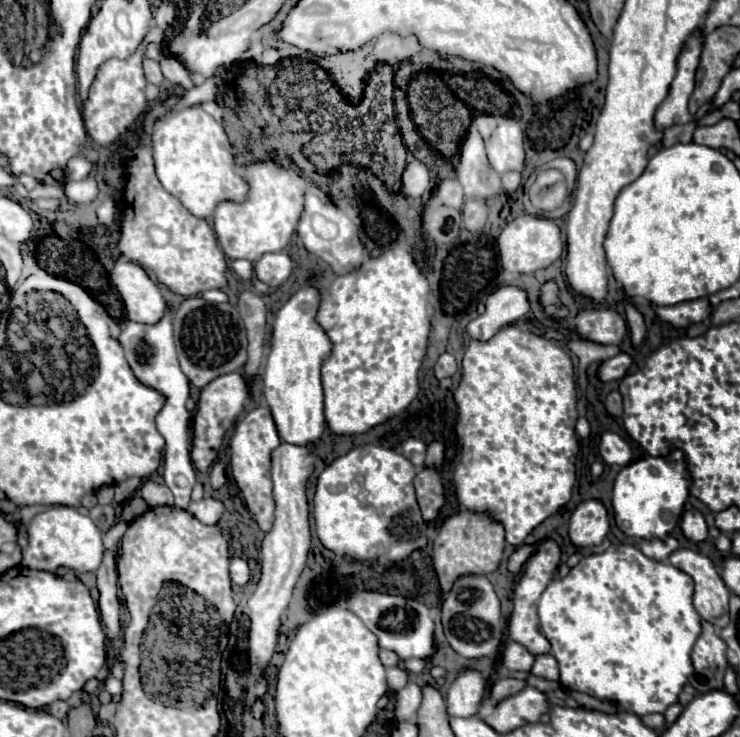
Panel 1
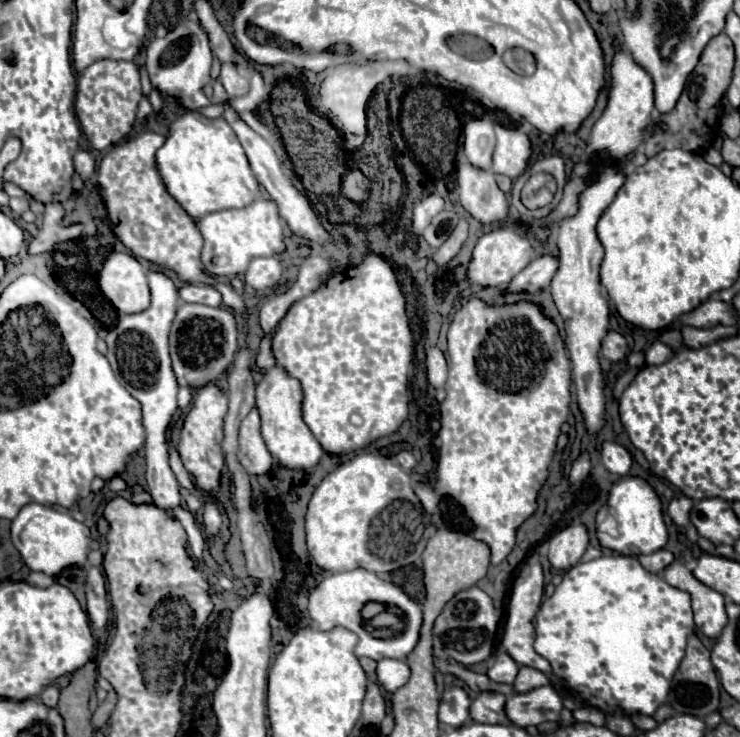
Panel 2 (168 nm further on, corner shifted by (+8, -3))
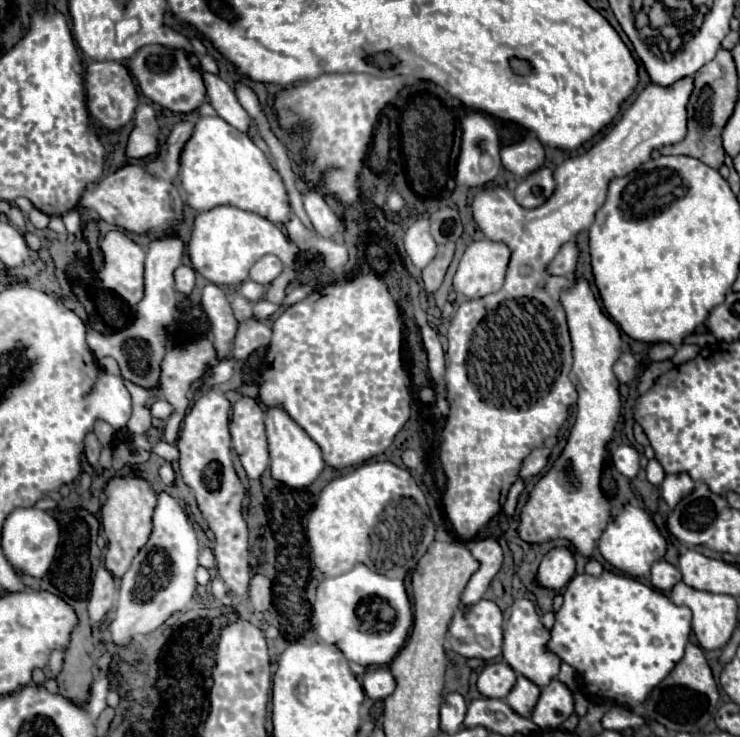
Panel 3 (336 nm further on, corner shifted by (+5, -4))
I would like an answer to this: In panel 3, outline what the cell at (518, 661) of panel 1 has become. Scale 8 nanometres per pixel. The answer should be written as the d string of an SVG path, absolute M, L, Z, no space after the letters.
M506 662L488 664L478 676L478 690L486 698L506 698L506 694L516 684L516 674Z

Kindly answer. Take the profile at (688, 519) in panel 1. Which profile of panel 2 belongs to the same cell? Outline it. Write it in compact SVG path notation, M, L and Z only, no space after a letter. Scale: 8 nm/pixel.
M679 497L679 499L673 499L669 503L669 517L673 519L675 525L679 527L685 527L689 523L689 509L691 509L693 501L689 497Z

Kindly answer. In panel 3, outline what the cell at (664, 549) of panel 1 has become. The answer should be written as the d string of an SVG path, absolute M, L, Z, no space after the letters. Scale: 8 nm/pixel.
M664 560L656 562L652 566L652 570L650 570L650 584L652 584L652 588L656 588L660 592L666 592L668 594L672 590L672 586L676 582L680 582L680 580L682 580L680 570L676 566L664 562Z

